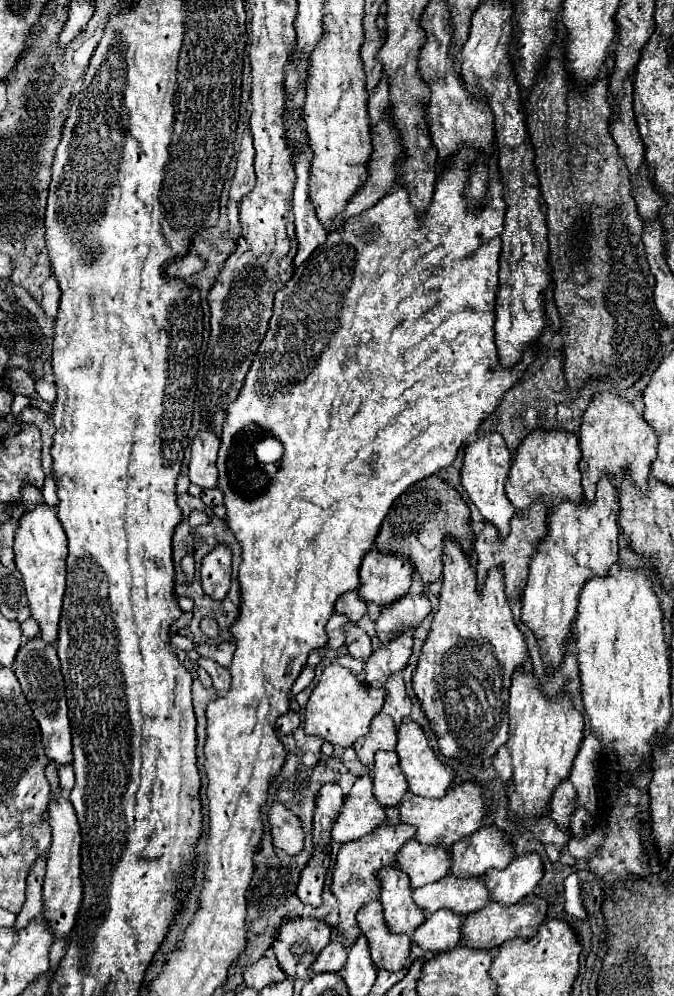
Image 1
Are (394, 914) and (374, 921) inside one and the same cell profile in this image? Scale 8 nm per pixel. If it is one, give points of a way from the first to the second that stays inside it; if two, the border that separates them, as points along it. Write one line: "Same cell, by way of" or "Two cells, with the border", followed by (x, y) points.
Two cells, with the border (379, 898), (381, 899), (385, 920), (386, 923), (389, 925), (390, 931), (395, 932), (395, 934), (406, 934), (407, 936), (412, 937)

